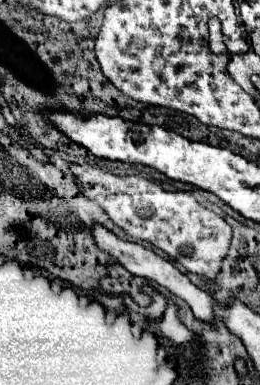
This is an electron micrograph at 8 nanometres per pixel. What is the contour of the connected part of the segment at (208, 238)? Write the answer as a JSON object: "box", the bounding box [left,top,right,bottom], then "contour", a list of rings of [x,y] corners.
{"box":[68,164,232,280],"contour":[[[68,164],[68,170],[82,182],[86,196],[90,200],[98,202],[100,208],[110,216],[110,220],[116,226],[120,226],[128,236],[132,236],[134,240],[150,242],[152,246],[156,246],[158,250],[168,254],[172,260],[182,264],[192,274],[206,276],[208,280],[214,280],[218,276],[218,272],[222,268],[222,260],[226,258],[228,248],[230,248],[232,228],[224,218],[220,218],[214,212],[210,212],[208,208],[200,206],[194,196],[182,191],[166,191],[160,184],[148,182],[142,176],[116,176],[116,174],[108,174],[98,168],[90,168],[90,166],[72,166],[70,168],[70,164]]]}

